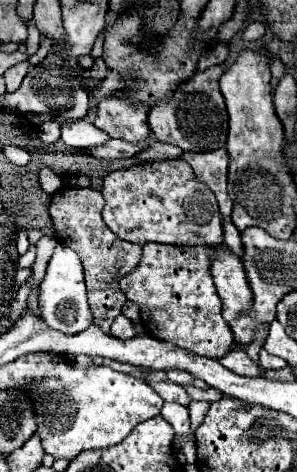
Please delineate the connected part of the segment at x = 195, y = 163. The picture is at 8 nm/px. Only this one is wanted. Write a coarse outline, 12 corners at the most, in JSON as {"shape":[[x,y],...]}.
{"shape":[[227,151],[183,153],[197,179],[215,193],[223,219],[233,211]]}

